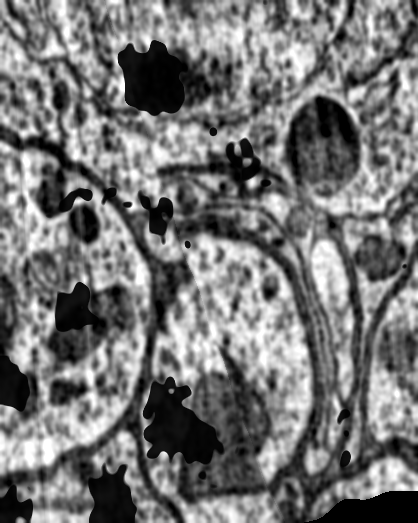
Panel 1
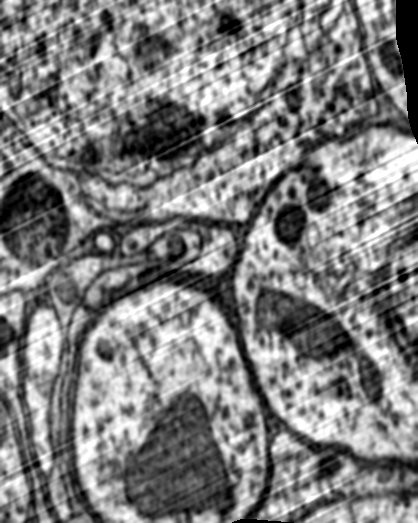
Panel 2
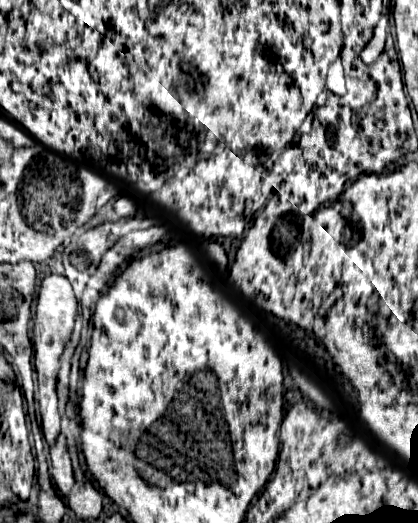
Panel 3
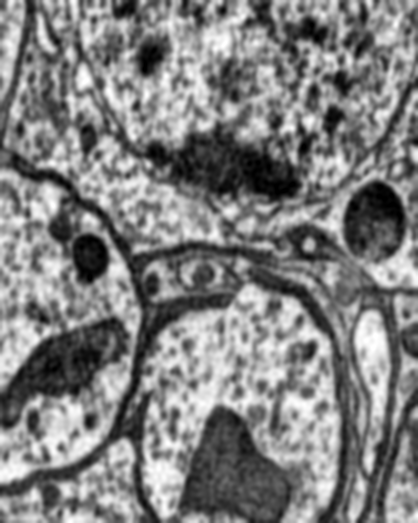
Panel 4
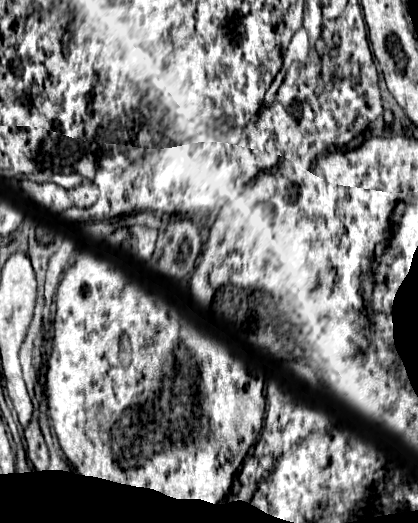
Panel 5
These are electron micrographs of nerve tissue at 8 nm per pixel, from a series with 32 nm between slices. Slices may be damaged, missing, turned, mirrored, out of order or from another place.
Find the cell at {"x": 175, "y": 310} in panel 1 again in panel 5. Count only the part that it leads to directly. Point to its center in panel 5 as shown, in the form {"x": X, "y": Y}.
{"x": 160, "y": 373}

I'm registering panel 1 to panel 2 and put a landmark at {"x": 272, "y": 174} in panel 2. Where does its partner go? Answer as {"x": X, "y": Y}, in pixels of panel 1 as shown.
{"x": 94, "y": 172}

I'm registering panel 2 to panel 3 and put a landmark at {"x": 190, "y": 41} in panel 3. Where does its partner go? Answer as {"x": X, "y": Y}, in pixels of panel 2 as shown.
{"x": 148, "y": 12}

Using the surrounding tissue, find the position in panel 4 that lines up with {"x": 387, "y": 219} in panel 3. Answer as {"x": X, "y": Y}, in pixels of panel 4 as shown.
{"x": 28, "y": 216}

